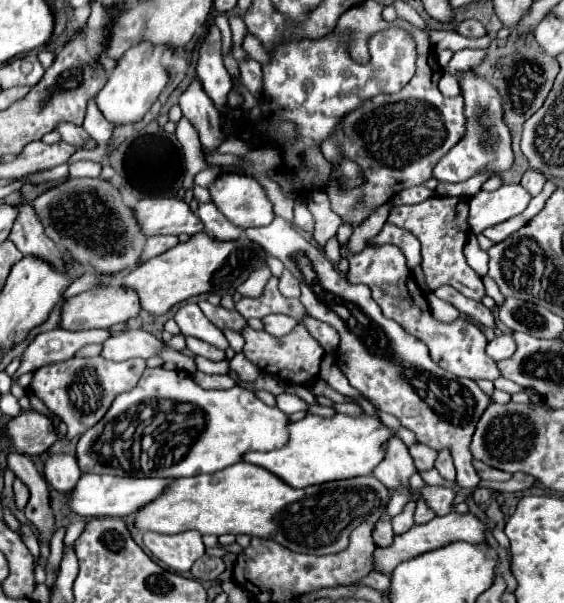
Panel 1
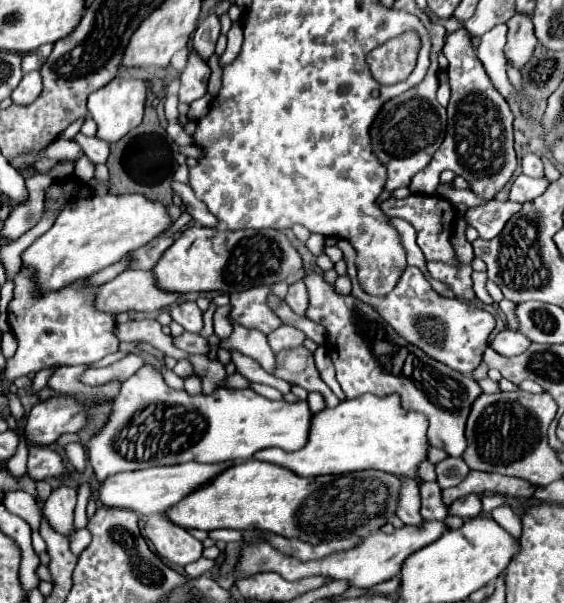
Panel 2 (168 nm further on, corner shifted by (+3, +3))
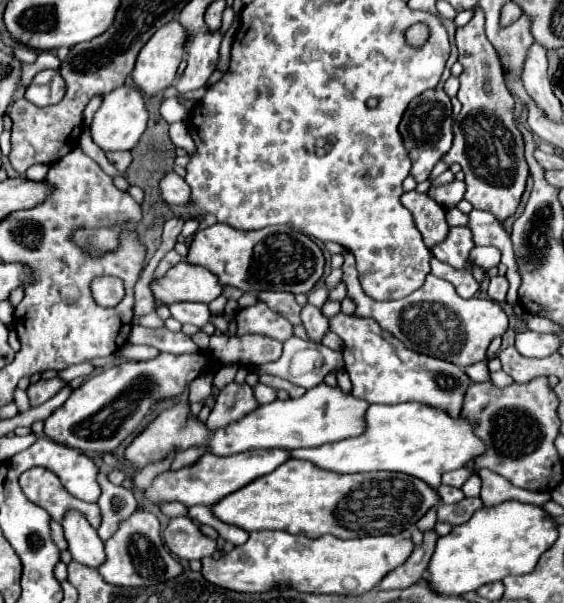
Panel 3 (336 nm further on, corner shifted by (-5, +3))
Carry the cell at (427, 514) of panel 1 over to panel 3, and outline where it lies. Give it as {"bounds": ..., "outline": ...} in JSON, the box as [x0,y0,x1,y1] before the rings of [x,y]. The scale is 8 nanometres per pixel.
{"bounds":[438,485,464,503],"outline":[[[440,485],[438,489],[438,495],[440,495],[440,501],[442,503],[458,503],[464,499],[464,493],[458,489],[458,487],[450,487],[450,485]]]}

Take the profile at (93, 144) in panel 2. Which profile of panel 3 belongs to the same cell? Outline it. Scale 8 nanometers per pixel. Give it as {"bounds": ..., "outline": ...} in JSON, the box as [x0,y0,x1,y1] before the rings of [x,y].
{"bounds":[106,151,130,173],"outline":[[[118,151],[118,153],[106,153],[106,157],[108,157],[108,161],[120,171],[120,173],[124,173],[126,171],[126,167],[130,165],[130,153],[128,151]]]}

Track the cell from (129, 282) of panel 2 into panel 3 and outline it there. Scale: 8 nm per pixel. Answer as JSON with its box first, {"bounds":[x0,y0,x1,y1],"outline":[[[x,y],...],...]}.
{"bounds":[150,261,222,305],"outline":[[[186,261],[174,265],[170,273],[166,273],[166,277],[152,279],[150,289],[154,299],[162,301],[164,305],[182,301],[210,303],[222,293],[222,285],[218,283],[216,275],[212,275],[204,267],[194,267]]]}

